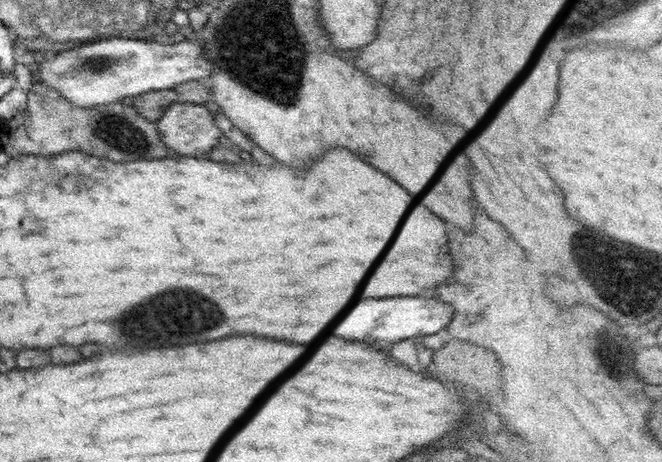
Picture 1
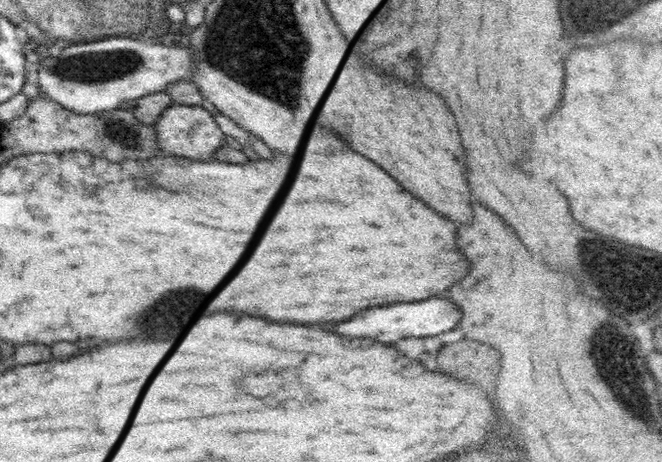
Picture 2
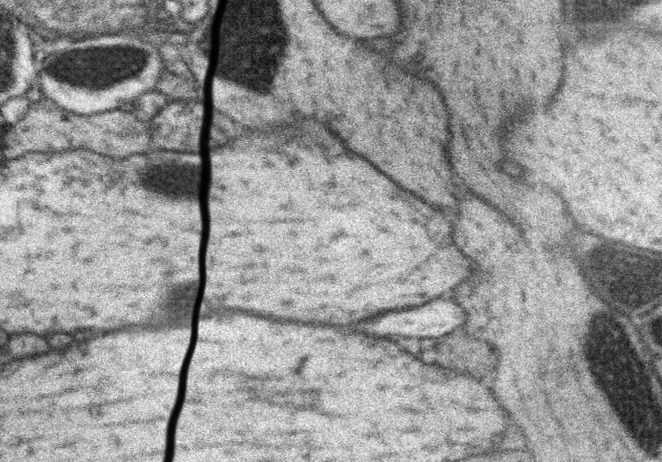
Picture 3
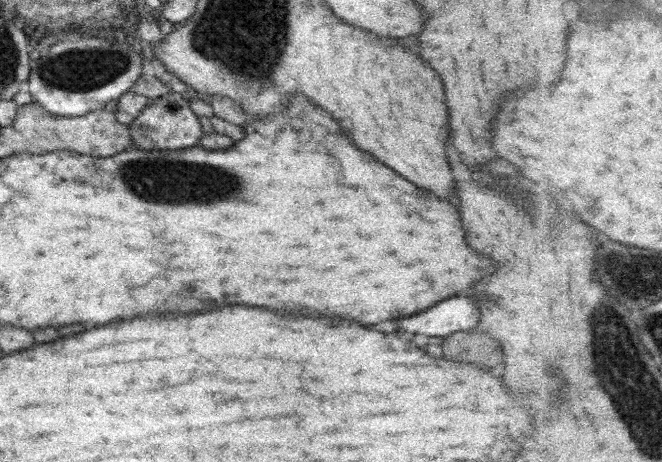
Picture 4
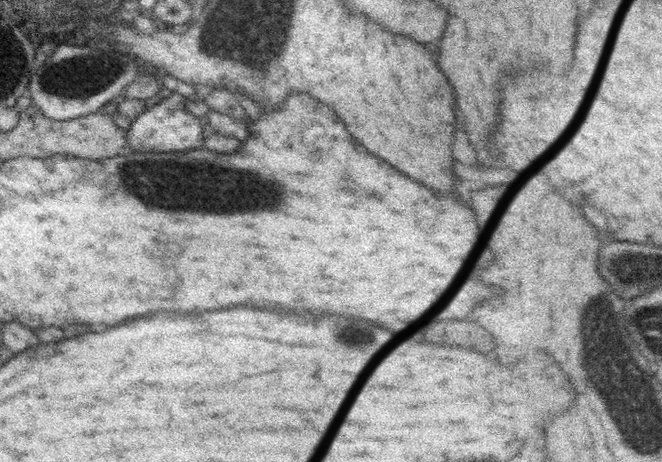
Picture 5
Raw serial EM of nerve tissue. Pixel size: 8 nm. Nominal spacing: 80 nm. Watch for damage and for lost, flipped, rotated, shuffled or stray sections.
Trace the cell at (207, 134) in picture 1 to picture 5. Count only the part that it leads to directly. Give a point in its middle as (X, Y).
(167, 128)

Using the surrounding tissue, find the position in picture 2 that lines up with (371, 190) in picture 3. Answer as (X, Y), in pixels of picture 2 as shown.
(376, 187)

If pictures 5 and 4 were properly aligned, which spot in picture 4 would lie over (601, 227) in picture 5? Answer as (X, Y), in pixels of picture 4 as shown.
(609, 232)

